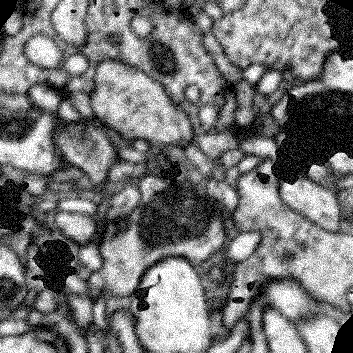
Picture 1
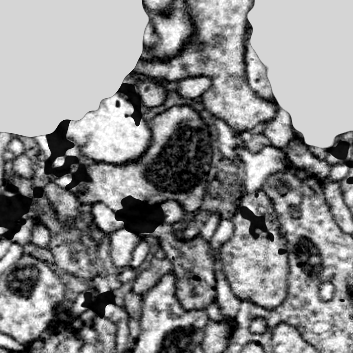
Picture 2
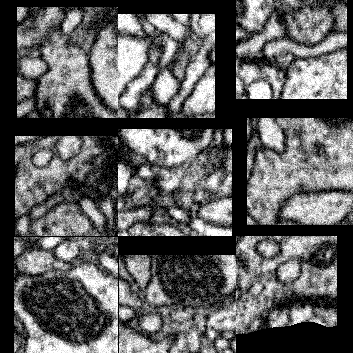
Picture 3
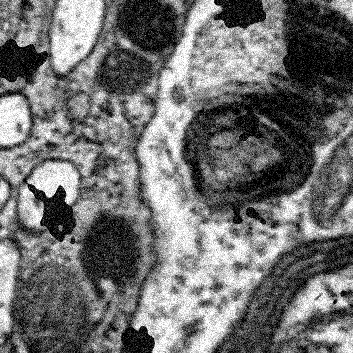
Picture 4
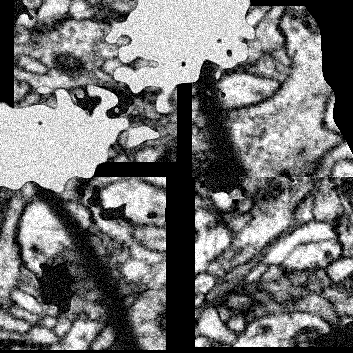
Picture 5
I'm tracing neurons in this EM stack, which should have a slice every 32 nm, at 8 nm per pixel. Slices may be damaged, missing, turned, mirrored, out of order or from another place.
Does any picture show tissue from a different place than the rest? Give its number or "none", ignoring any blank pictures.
4

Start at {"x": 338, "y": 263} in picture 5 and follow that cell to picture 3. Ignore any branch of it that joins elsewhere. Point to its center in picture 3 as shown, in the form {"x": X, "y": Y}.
{"x": 32, "y": 68}

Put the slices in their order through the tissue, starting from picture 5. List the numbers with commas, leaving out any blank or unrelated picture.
5, 3, 1, 2

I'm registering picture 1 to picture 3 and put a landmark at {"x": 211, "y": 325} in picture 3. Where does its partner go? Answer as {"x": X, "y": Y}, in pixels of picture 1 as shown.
{"x": 215, "y": 185}

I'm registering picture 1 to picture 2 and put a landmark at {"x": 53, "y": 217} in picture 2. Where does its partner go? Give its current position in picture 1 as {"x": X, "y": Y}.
{"x": 65, "y": 297}

